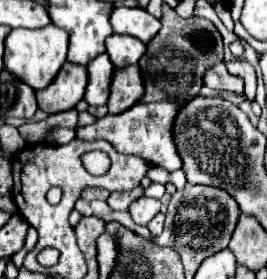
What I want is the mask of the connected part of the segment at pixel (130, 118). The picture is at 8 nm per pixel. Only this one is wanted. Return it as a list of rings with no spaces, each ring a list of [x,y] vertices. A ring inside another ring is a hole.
[[[162,101],[162,103],[138,103],[132,109],[120,113],[120,115],[106,115],[98,119],[92,125],[76,129],[76,137],[80,139],[104,139],[114,145],[116,151],[122,151],[124,155],[138,155],[140,159],[148,161],[154,167],[162,167],[166,171],[182,169],[182,159],[178,155],[172,125],[186,101]]]

